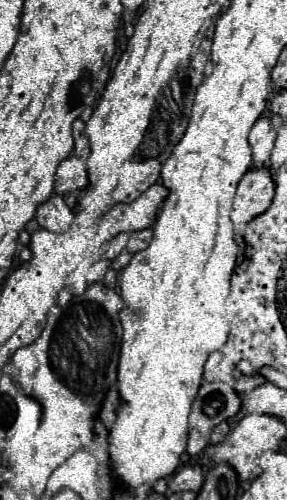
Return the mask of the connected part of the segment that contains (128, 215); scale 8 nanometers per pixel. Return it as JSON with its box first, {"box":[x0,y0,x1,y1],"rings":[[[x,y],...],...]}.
{"box":[95,184,167,242],"rings":[[[155,184],[151,186],[147,192],[141,194],[141,198],[129,202],[129,204],[115,204],[109,212],[105,212],[99,220],[99,230],[95,234],[95,242],[107,242],[111,238],[115,238],[117,234],[129,230],[135,232],[131,228],[143,230],[145,226],[149,226],[155,216],[157,210],[161,208],[161,202],[167,194],[167,188],[163,184]]]}

